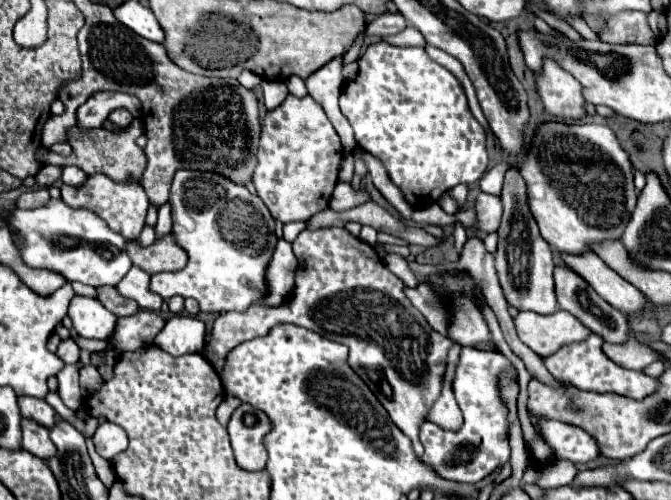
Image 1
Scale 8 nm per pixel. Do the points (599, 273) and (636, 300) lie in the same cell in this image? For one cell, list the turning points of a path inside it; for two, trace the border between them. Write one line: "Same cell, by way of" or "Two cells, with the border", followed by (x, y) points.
Same cell, by way of (618, 288)

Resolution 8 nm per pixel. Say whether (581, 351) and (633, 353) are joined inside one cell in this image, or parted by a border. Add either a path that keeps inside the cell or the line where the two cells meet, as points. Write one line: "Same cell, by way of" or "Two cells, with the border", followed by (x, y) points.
Two cells, with the border (605, 343), (602, 346), (602, 350), (614, 364), (628, 370), (642, 371)

